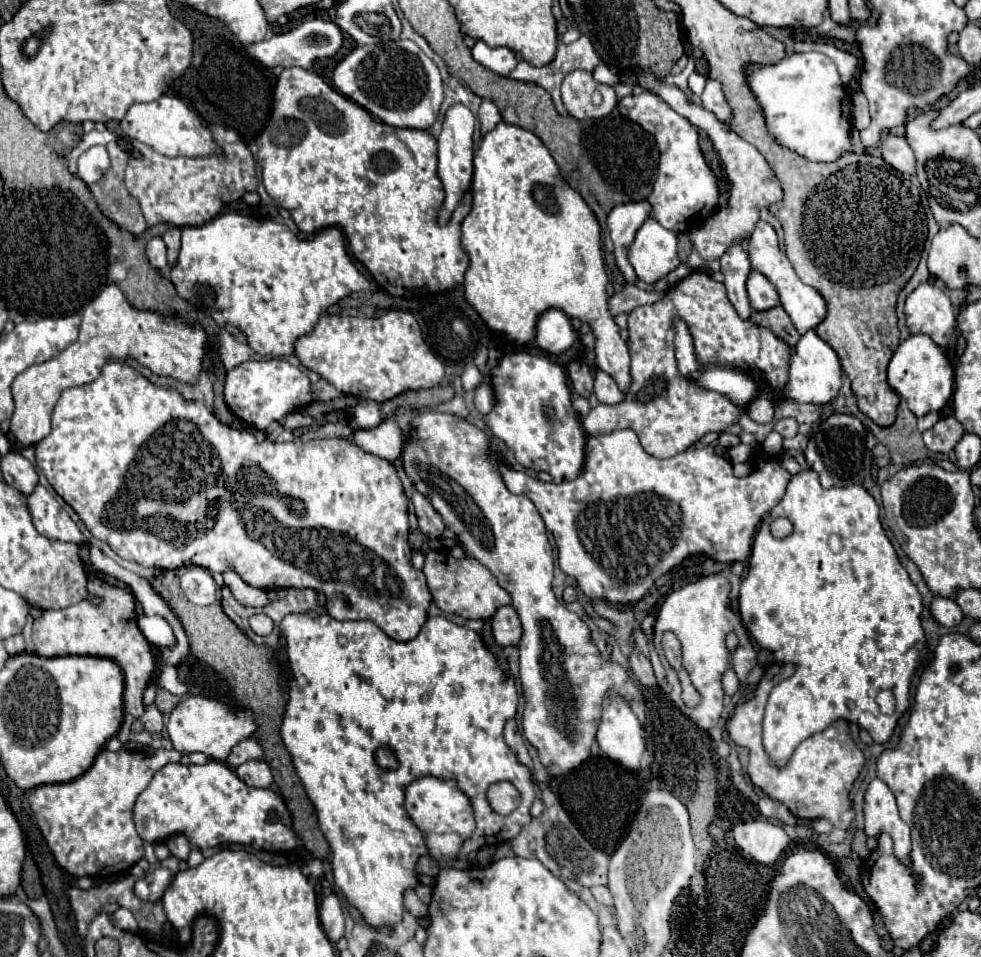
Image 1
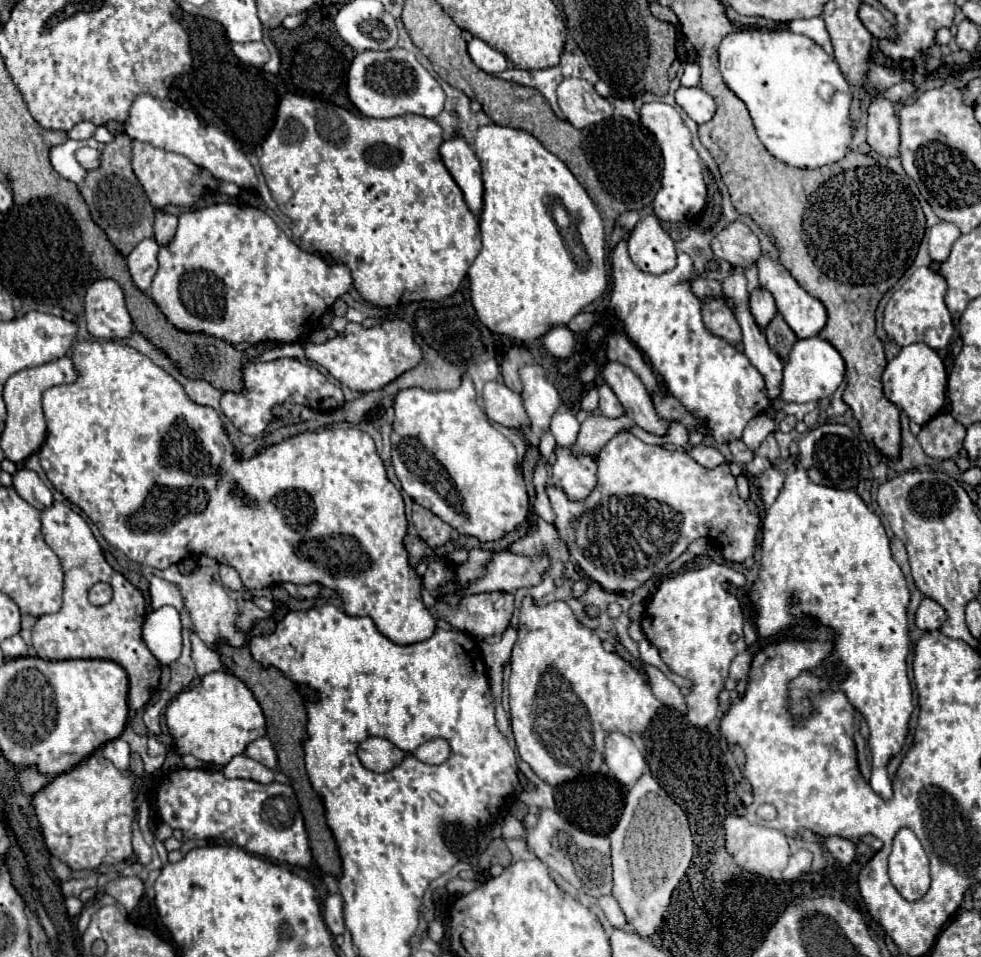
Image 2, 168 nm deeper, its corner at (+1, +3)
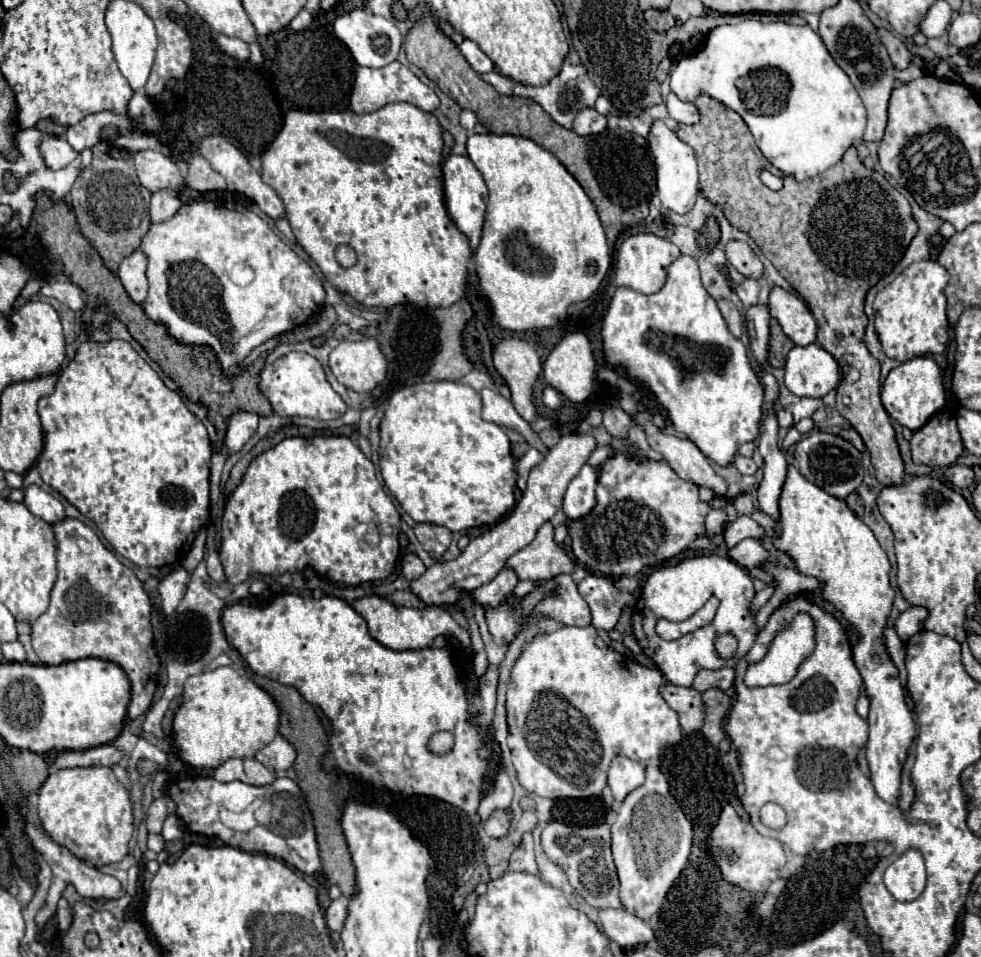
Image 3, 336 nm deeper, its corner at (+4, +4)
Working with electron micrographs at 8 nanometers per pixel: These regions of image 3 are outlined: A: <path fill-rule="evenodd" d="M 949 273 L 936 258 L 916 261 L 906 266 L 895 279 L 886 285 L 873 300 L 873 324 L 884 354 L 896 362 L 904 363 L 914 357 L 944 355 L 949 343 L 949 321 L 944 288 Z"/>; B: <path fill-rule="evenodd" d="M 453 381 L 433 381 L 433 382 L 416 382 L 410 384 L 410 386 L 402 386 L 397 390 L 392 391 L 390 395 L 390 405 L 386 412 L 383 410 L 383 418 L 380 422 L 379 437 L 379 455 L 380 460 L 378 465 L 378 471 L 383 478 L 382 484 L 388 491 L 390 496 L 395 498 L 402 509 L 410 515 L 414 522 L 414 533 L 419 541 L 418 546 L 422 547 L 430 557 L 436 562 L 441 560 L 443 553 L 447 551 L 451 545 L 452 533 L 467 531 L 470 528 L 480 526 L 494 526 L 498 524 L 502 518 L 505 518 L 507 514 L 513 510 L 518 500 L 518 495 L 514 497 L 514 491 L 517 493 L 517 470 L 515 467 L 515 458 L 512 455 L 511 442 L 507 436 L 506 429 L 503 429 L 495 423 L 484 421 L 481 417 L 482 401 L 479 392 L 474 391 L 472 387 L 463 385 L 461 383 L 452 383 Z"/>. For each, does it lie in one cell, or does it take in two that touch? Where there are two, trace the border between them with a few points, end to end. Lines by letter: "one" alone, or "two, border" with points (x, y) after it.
A: one
B: two, border (416, 523), (430, 522), (440, 524), (452, 532)

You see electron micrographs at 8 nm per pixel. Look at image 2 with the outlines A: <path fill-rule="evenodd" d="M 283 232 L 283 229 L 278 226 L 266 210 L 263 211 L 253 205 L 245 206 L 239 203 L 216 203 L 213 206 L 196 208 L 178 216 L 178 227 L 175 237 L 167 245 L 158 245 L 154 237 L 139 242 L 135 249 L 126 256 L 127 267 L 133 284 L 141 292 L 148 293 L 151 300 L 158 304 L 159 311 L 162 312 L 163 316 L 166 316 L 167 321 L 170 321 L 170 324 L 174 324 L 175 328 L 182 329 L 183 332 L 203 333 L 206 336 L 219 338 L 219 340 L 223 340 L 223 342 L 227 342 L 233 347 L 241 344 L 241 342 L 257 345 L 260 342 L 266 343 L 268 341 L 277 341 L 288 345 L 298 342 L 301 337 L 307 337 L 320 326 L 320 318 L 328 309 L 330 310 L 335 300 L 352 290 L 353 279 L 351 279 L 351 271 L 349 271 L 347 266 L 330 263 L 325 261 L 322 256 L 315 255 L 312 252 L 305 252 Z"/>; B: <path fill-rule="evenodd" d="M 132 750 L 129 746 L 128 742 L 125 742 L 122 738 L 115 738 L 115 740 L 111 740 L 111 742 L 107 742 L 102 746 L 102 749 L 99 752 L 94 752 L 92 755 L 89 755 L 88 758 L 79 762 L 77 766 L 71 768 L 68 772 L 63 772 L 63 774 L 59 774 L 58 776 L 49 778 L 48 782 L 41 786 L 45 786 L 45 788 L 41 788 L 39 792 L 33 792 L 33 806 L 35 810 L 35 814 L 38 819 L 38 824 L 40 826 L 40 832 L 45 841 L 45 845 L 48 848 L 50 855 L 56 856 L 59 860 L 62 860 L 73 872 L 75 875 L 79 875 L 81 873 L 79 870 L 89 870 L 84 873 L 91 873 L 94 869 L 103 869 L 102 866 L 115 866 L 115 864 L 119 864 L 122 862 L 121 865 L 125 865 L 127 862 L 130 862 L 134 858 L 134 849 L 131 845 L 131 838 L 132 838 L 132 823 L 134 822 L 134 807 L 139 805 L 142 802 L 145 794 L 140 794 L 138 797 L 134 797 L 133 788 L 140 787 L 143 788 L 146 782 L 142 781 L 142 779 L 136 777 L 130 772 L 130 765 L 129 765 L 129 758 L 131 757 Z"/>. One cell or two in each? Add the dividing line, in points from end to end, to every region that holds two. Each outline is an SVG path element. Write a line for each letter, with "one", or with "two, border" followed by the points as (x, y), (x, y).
A: two, border (159, 245), (157, 268), (150, 282), (148, 292)
B: two, border (99, 752), (103, 758), (108, 759), (125, 776), (132, 775)

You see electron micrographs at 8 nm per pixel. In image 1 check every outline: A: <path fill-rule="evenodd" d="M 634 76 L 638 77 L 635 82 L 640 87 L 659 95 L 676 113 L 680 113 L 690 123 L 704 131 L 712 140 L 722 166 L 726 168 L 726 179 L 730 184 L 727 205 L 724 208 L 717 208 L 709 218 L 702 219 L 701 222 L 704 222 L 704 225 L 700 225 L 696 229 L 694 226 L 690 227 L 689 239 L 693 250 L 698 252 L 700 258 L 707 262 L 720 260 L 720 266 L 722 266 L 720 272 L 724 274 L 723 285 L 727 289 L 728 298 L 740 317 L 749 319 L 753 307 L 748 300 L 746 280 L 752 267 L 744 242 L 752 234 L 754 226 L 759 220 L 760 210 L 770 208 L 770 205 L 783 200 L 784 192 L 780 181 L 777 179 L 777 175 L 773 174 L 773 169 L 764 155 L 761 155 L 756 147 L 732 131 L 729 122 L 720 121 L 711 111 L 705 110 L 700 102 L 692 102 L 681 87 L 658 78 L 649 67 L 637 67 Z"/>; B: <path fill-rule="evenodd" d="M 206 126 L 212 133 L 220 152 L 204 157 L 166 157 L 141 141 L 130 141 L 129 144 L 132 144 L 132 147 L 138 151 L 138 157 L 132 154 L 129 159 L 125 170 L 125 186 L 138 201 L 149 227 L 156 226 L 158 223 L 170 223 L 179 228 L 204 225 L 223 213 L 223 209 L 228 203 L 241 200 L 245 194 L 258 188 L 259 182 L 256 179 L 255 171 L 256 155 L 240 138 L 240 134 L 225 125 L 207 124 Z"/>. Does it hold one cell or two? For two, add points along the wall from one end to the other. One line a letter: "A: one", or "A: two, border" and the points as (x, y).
A: two, border (743, 243), (738, 240), (733, 241), (719, 259)
B: one

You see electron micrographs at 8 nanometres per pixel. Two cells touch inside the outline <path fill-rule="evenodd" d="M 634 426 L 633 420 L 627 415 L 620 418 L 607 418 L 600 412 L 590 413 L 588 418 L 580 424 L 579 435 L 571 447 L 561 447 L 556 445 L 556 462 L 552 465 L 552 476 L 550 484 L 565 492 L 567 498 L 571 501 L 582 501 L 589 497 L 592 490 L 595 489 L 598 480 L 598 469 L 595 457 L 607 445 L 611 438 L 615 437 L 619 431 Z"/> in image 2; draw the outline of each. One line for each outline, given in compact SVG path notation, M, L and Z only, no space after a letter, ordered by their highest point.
M598 411L590 413L580 424L579 435L570 447L571 453L574 456L586 455L595 458L611 438L631 426L634 426L633 420L627 415L613 419L603 416Z
M556 445L556 462L552 465L550 484L565 492L571 501L589 497L598 480L596 459L591 456L574 456L570 447Z

